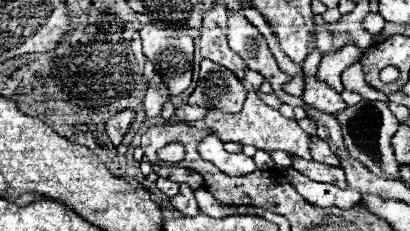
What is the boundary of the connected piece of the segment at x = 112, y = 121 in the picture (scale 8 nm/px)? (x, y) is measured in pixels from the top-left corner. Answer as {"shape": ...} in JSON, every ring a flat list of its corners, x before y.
{"shape":[[124,109,124,111,118,111,114,117,110,117,106,121,106,133,108,133,108,137,114,145,120,145,120,141,124,137,128,125,132,123,132,119,134,119,134,111]]}

